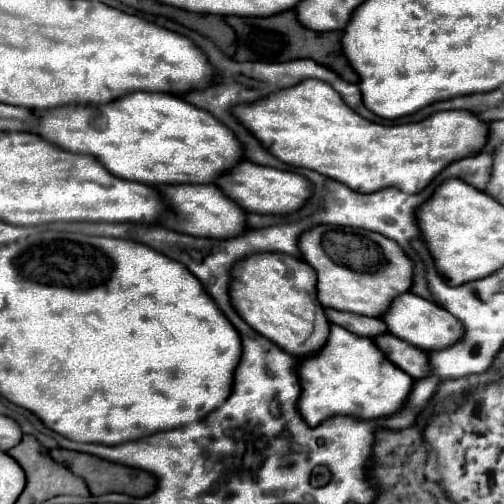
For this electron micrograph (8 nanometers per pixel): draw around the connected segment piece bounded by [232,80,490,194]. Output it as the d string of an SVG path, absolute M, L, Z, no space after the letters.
M322 80L300 82L250 106L240 104L232 114L278 160L316 170L362 194L384 190L384 186L396 186L406 194L420 194L452 162L480 154L490 138L488 124L468 114L468 110L436 112L422 122L396 126L370 122L356 114Z

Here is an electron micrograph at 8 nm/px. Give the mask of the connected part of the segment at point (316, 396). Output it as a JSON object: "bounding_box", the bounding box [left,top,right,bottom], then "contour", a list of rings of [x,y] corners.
{"bounding_box":[298,324,414,426],"contour":[[[330,324],[330,336],[320,354],[300,362],[298,376],[302,384],[298,410],[308,426],[318,426],[332,416],[352,416],[360,420],[394,416],[406,406],[414,382],[404,370],[392,366],[374,342],[348,334],[348,330],[336,324]]]}

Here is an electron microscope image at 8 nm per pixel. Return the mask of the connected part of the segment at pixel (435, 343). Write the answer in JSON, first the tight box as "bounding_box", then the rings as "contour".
{"bounding_box":[384,292,464,352],"contour":[[[408,292],[408,294],[396,298],[396,302],[392,302],[392,308],[384,316],[384,322],[386,322],[390,334],[394,334],[400,340],[404,340],[420,350],[426,350],[426,352],[444,350],[448,346],[454,346],[464,336],[464,326],[460,324],[458,318],[454,318],[448,310],[436,306],[434,302],[424,300],[412,292]]]}

